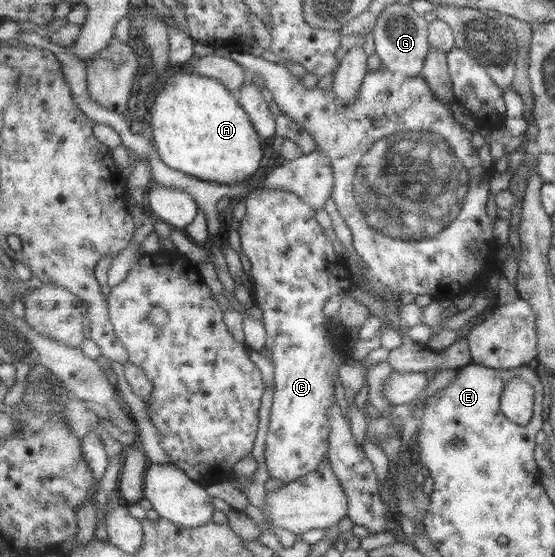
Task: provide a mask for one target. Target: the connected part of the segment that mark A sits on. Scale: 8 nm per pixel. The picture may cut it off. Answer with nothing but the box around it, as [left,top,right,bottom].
[150,67,265,185]

